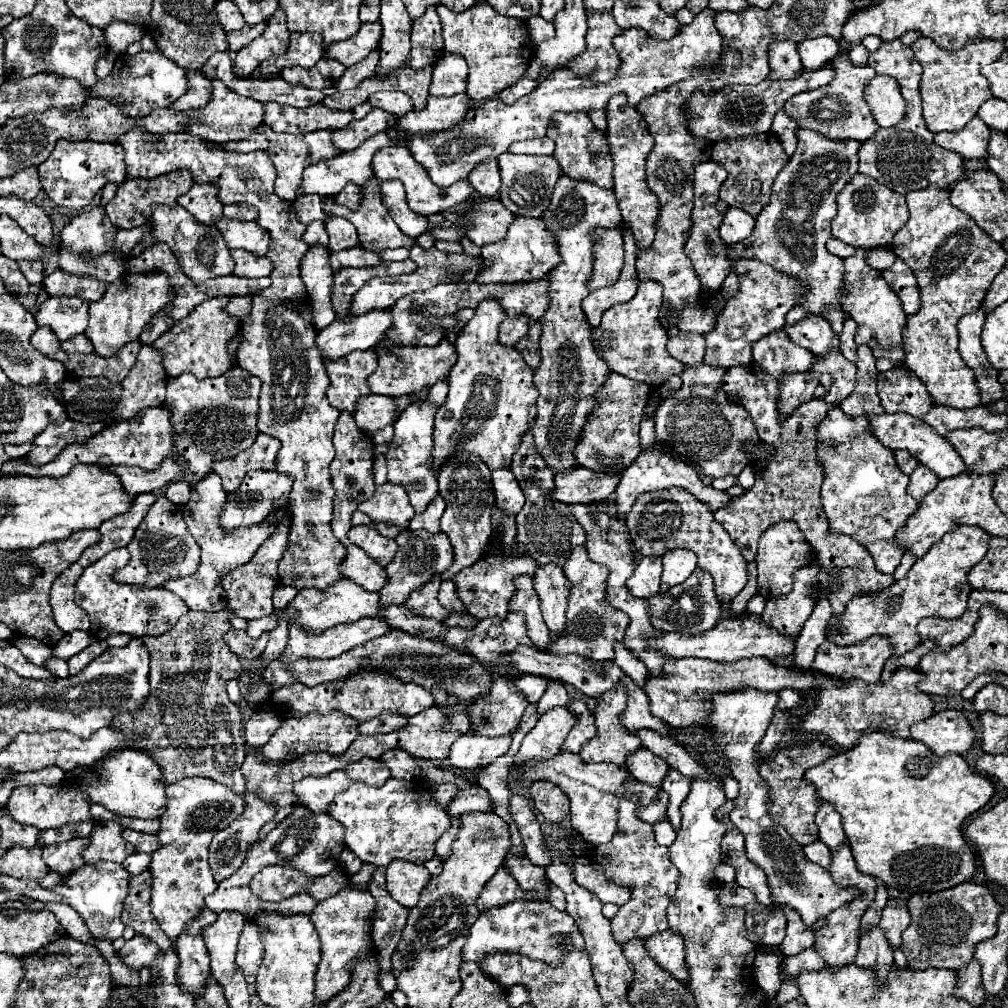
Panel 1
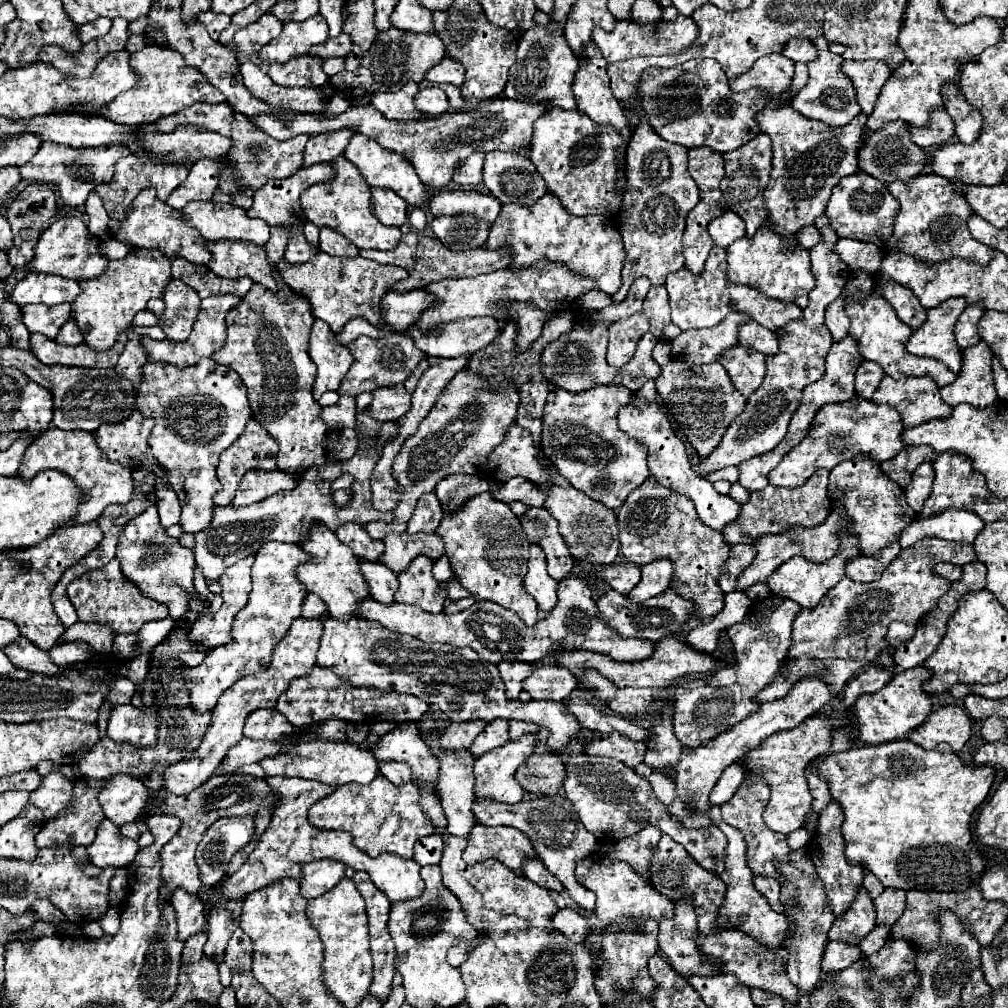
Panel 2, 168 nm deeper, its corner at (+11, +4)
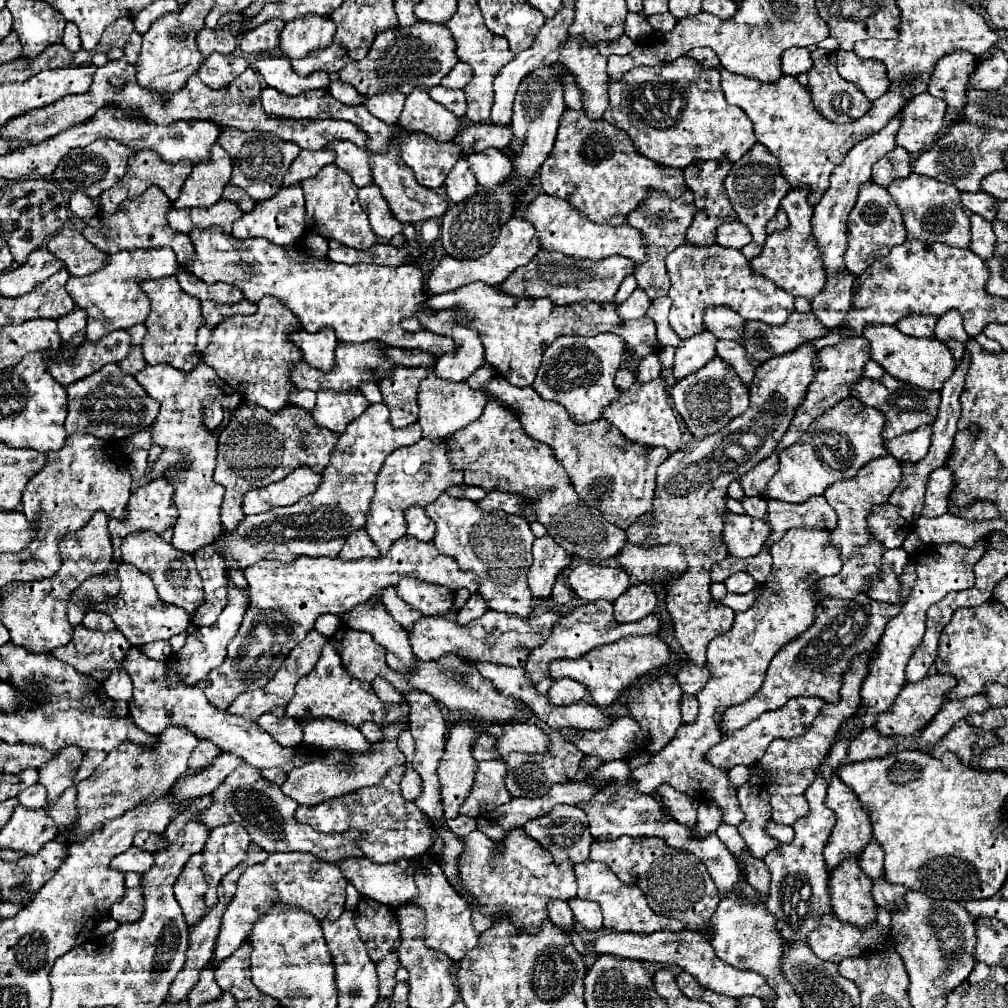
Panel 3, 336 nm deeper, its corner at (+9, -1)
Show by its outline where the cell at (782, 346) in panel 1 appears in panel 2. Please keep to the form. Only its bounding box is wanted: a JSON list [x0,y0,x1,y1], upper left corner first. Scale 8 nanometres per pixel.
[737,320,779,356]

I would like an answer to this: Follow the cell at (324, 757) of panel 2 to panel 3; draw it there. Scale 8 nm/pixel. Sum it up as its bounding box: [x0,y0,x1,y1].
[123,647,317,775]

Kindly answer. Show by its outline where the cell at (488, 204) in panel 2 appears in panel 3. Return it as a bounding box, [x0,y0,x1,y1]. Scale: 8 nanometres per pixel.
[371,147,449,223]

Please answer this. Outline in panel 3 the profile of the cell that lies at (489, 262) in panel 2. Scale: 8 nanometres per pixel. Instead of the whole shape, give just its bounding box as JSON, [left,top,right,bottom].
[423,217,539,293]

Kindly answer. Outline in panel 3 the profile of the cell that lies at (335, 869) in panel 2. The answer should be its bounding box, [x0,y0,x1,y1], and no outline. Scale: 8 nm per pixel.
[214,853,345,968]

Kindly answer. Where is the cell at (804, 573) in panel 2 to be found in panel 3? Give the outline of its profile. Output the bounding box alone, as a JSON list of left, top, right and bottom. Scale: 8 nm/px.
[817,457,901,599]

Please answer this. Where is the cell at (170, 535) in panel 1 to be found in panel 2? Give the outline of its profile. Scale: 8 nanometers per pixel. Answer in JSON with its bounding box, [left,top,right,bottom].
[117,506,211,620]

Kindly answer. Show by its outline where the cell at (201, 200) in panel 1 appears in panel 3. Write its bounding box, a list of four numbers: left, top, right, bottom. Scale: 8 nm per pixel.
[173,143,231,209]

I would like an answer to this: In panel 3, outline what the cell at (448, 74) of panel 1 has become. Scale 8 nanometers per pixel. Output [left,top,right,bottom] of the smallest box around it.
[441,63,473,89]

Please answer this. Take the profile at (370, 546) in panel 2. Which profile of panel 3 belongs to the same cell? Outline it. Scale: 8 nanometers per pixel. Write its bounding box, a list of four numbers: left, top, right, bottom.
[339,529,379,561]

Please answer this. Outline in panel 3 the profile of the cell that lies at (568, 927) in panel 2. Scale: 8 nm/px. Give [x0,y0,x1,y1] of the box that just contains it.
[591,931,777,1001]

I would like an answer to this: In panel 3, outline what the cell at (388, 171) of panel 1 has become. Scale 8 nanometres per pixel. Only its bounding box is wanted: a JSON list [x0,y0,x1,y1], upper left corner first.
[329,141,373,187]

